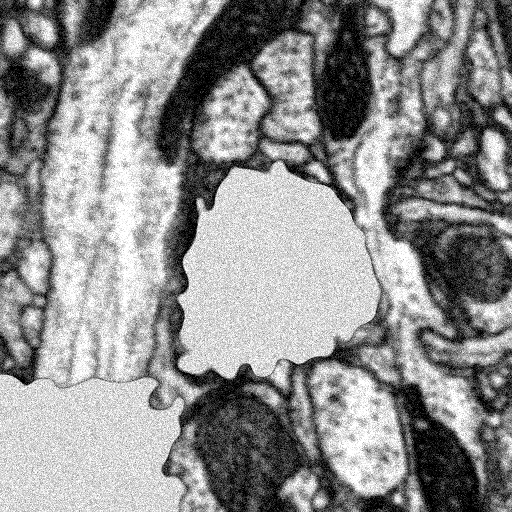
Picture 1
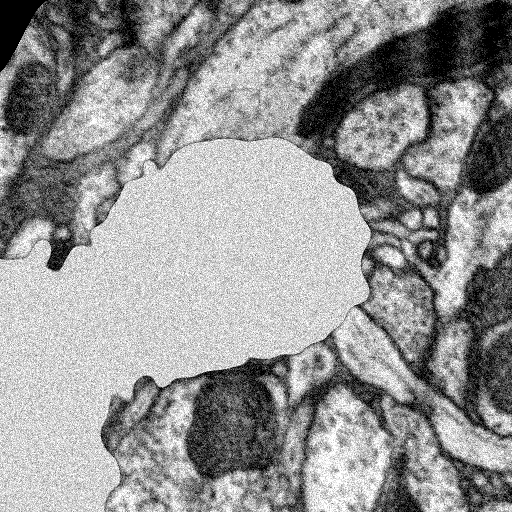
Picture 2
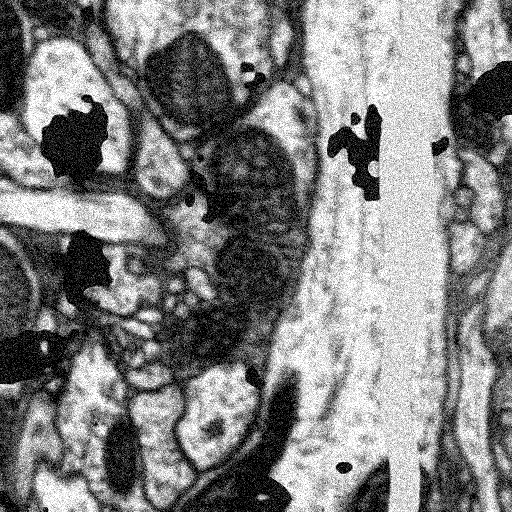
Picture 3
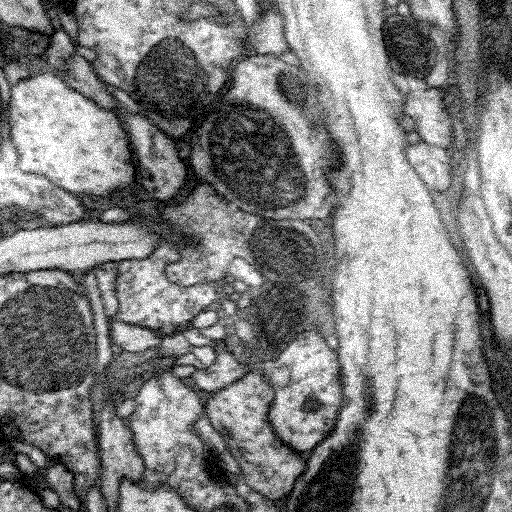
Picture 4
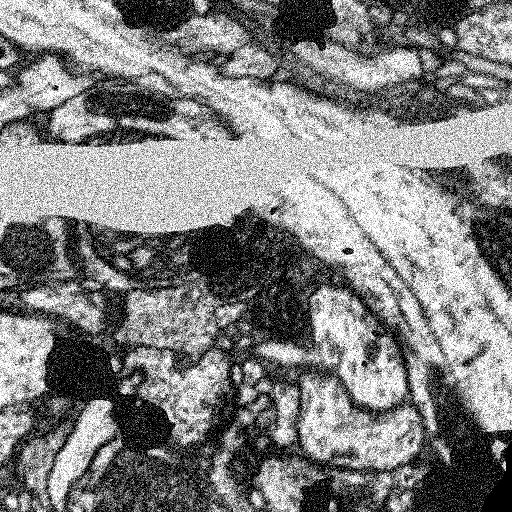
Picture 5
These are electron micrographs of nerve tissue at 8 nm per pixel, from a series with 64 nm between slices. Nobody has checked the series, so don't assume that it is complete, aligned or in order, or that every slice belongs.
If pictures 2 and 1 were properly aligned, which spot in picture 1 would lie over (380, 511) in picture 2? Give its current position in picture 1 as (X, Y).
(418, 457)

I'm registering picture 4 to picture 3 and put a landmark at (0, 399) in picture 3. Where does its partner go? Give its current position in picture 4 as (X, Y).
(73, 446)

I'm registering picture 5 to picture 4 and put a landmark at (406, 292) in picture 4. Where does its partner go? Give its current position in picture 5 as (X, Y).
(348, 190)

